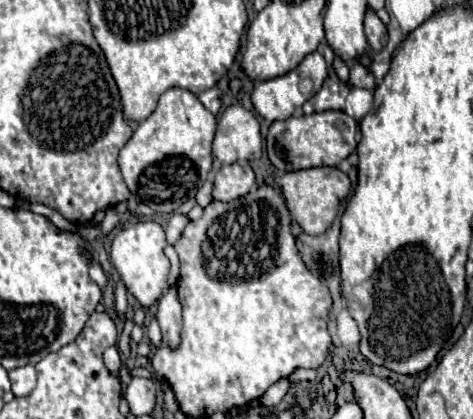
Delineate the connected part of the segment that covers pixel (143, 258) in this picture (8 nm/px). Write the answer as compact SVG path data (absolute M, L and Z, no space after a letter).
M140 221L136 225L120 229L112 241L110 247L112 265L120 279L124 281L126 289L140 301L142 307L150 307L154 301L158 301L158 297L164 293L164 287L168 287L170 261L164 255L164 247L166 247L164 229L152 221Z

